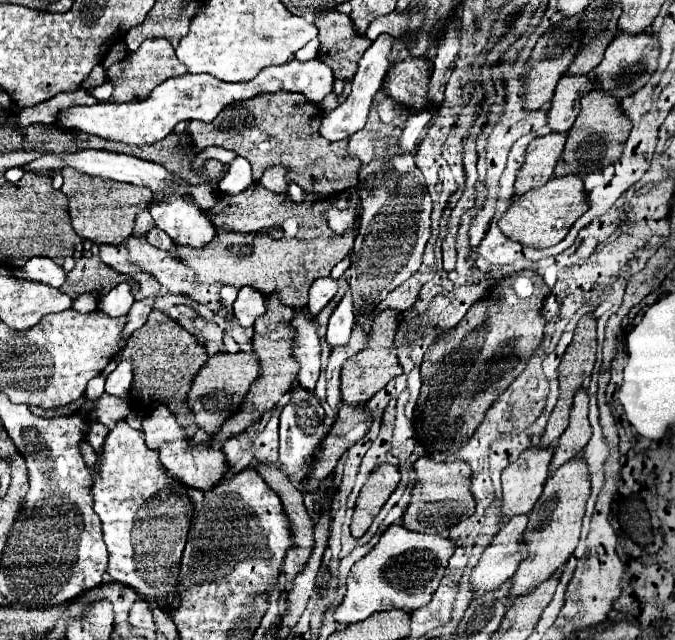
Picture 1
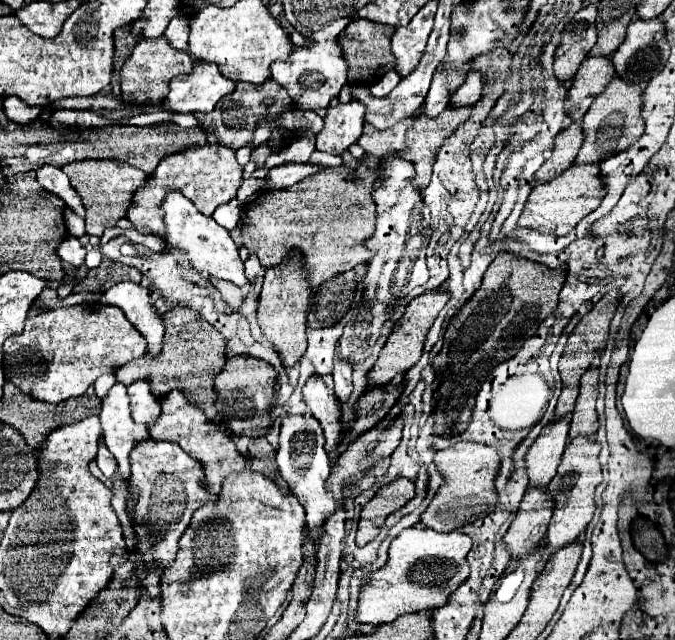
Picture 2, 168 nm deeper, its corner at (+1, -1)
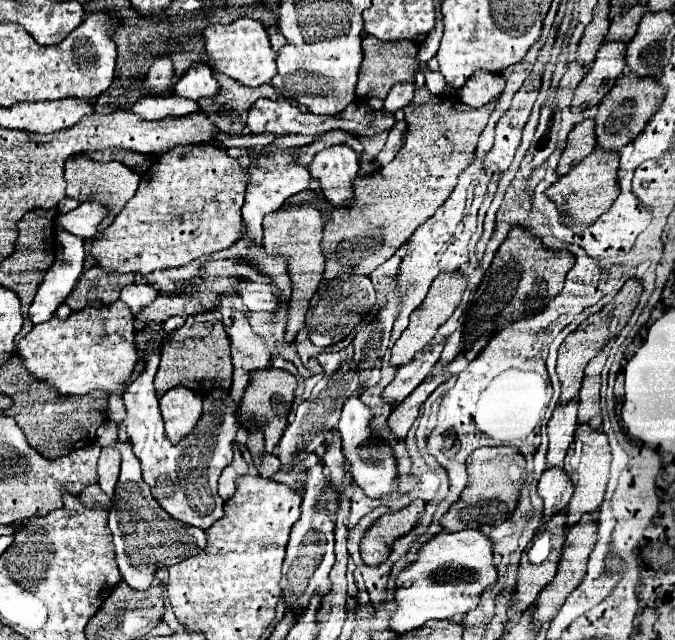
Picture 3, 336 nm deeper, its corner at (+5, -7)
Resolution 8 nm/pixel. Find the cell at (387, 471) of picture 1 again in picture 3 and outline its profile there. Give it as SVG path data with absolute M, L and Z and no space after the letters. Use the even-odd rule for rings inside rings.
M415 499L411 505L407 505L401 511L381 515L365 531L359 545L365 565L379 565L381 561L385 561L393 541L417 525L423 509L425 509L425 503L421 499Z

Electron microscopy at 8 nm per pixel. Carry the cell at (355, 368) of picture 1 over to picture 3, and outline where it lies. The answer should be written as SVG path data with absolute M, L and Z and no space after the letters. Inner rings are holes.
M453 271L453 273L443 273L443 275L439 275L439 277L435 279L435 283L431 285L431 289L429 289L425 301L413 311L407 329L405 329L403 335L397 339L397 343L395 343L393 351L391 351L391 363L393 363L393 367L401 367L401 365L413 361L413 357L429 345L429 341L435 337L439 325L443 325L443 323L451 317L451 313L455 311L455 307L461 303L461 295L463 295L463 291L465 291L465 285L467 285L465 277L463 277L461 273L457 273L457 271Z

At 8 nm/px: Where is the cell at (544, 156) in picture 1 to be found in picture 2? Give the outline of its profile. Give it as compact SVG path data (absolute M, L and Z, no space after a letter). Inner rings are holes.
M571 123L555 137L555 149L549 161L543 163L543 167L537 171L537 181L551 181L557 175L561 175L565 169L569 169L579 153L579 147L583 143L583 127L579 123Z

